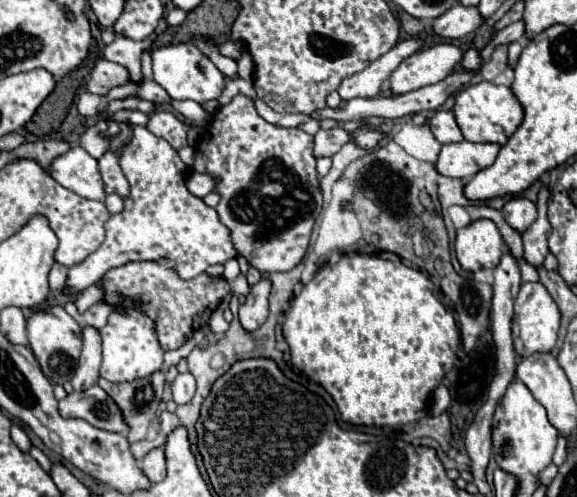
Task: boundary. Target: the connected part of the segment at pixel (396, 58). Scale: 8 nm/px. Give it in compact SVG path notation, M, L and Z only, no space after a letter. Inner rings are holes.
M410 37L406 41L400 41L386 55L372 61L372 65L368 65L364 71L354 73L352 77L346 77L338 87L338 95L342 97L342 101L350 101L356 97L366 97L366 99L376 97L380 91L380 85L392 75L392 71L400 65L400 61L416 53L420 47L422 47L420 39Z

